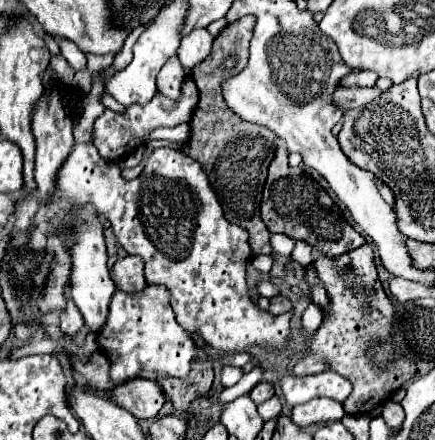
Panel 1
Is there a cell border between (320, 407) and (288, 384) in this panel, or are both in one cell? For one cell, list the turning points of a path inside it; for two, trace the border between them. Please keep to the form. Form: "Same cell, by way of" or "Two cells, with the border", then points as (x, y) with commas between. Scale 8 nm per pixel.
Two cells, with the border (293, 408), (299, 404), (309, 402), (309, 400), (314, 400), (316, 397), (333, 398), (333, 400), (342, 404)

